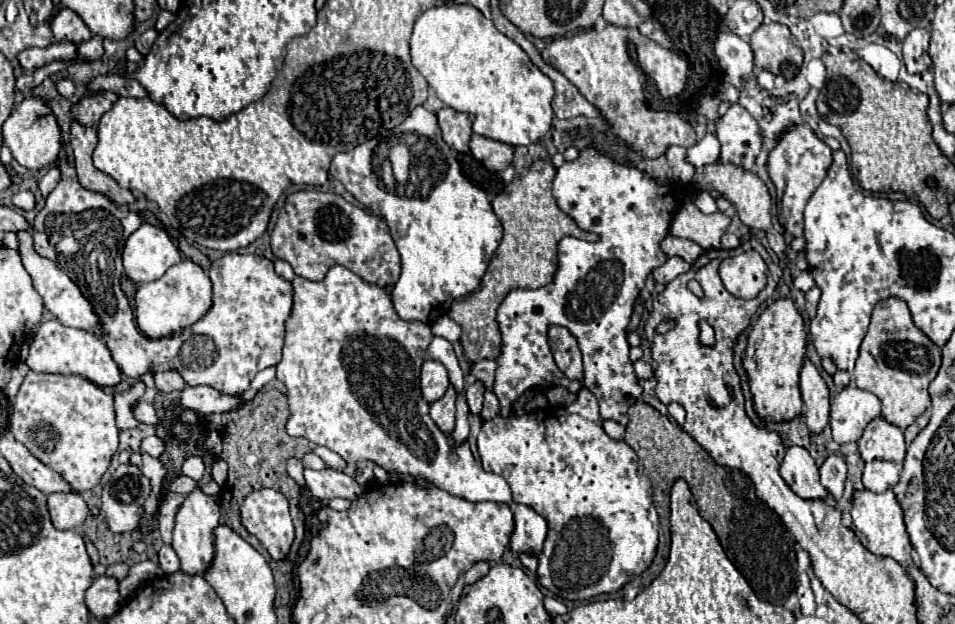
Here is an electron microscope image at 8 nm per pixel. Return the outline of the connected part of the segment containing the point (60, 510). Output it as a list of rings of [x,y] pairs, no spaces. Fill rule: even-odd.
[[[76,491],[48,495],[48,511],[56,529],[76,529],[88,517],[88,505]]]

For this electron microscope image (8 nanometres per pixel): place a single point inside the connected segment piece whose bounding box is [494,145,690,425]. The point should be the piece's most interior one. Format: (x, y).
(593, 293)

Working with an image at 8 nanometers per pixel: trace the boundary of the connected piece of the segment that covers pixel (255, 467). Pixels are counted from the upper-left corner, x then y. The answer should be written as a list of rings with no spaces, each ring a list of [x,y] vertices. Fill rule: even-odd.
[[[260,391],[250,403],[246,403],[240,411],[230,411],[227,413],[214,413],[212,415],[202,416],[201,421],[206,432],[204,441],[205,448],[218,458],[222,458],[228,463],[227,481],[220,489],[220,523],[230,525],[242,539],[246,539],[258,553],[262,553],[268,563],[270,569],[274,573],[276,579],[276,607],[284,607],[290,603],[290,599],[294,597],[294,561],[296,561],[296,553],[300,543],[304,541],[304,513],[298,507],[300,501],[300,493],[302,487],[286,473],[286,459],[290,457],[302,457],[304,453],[312,451],[316,445],[306,441],[304,437],[290,437],[286,433],[286,419],[290,417],[290,409],[286,405],[286,397],[276,391]],[[248,457],[256,457],[256,463],[248,465]],[[278,483],[278,491],[290,501],[290,505],[294,505],[294,527],[296,527],[296,547],[290,549],[288,557],[284,561],[274,561],[270,559],[268,551],[260,545],[260,541],[250,535],[242,525],[240,525],[240,505],[244,501],[244,497],[250,491],[262,489],[262,487],[276,487]]]

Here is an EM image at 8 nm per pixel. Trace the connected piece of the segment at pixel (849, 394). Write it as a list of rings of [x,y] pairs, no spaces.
[[[846,387],[832,399],[830,427],[834,441],[858,441],[864,427],[880,415],[880,399],[864,389]]]

